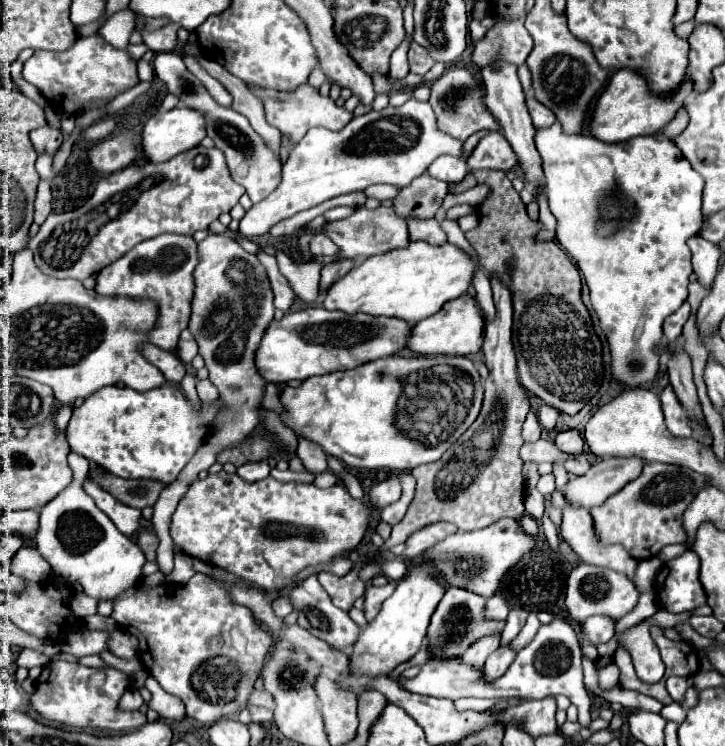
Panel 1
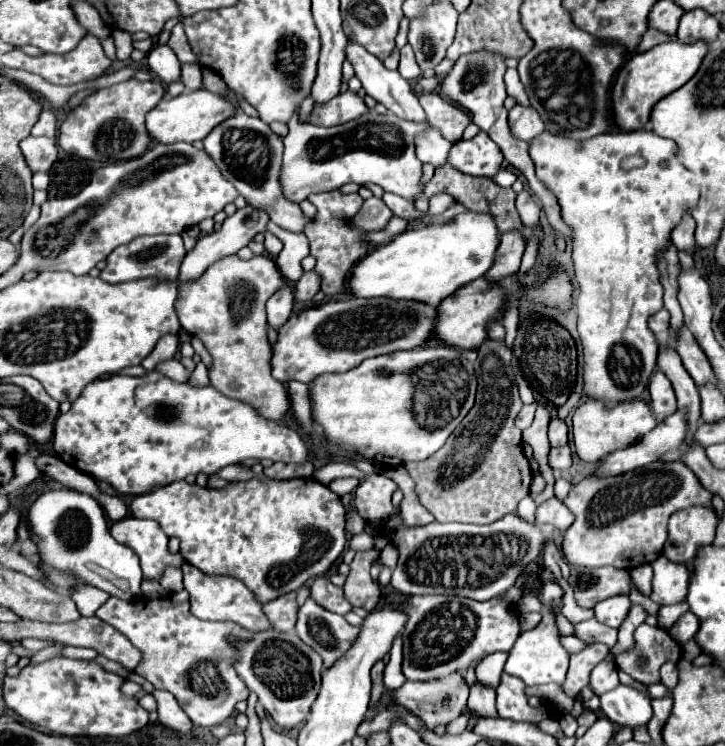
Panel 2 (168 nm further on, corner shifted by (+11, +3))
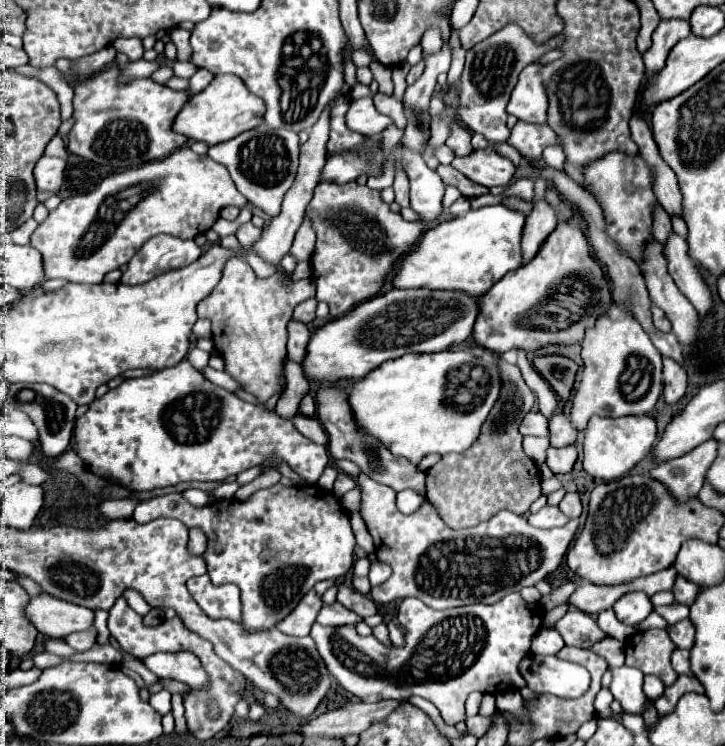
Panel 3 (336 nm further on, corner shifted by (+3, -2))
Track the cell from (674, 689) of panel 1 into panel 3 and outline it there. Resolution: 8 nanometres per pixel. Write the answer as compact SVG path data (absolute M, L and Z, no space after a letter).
M675 648L675 652L671 654L671 664L673 664L673 668L677 670L677 674L689 672L689 676L693 676L693 674L691 674L691 668L689 668L689 650L679 650L679 648Z

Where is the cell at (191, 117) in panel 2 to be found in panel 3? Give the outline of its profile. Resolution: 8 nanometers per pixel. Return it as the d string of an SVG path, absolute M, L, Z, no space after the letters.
M223 74L215 76L213 82L203 92L189 98L189 102L175 118L173 130L185 134L191 140L201 140L213 146L231 140L241 132L257 128L263 122L263 114L265 114L265 102L259 96L251 94L239 76Z

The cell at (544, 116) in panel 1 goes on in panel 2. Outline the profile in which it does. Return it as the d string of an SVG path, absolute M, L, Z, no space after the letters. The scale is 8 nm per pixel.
M515 105L509 111L509 127L511 133L523 141L531 141L545 129L539 113L533 107L523 107L523 105Z

